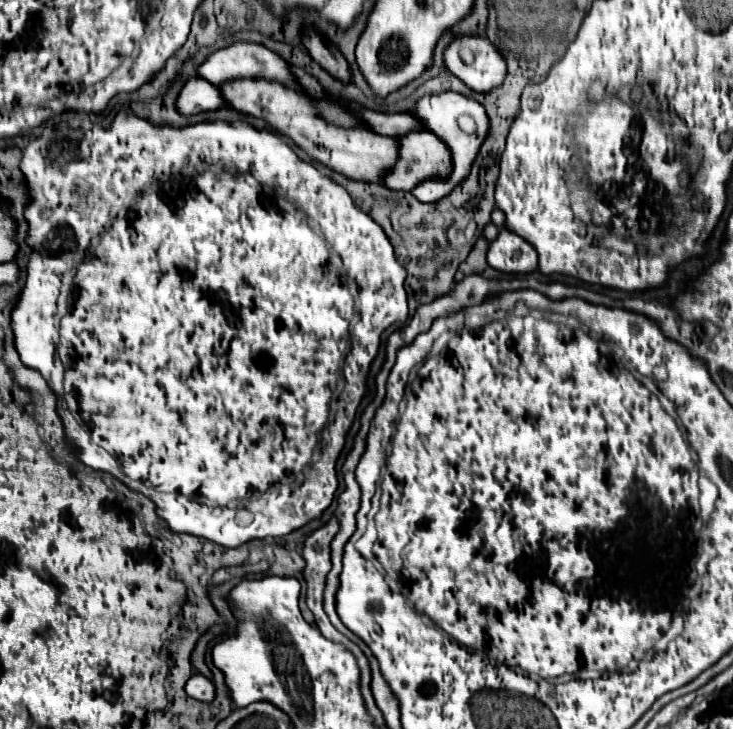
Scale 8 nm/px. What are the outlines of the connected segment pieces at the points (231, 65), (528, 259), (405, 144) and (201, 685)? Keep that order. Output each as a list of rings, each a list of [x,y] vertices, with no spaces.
[[[235,42],[227,48],[211,52],[205,58],[205,62],[197,68],[197,76],[205,78],[207,82],[213,82],[215,86],[219,86],[223,82],[229,82],[229,80],[237,80],[237,78],[265,78],[265,80],[281,82],[281,84],[301,92],[301,86],[295,82],[295,78],[289,72],[289,64],[281,56],[277,56],[275,52],[267,50],[261,44],[253,44],[253,42]]]
[[[501,228],[497,240],[487,250],[487,264],[499,272],[505,272],[505,274],[529,274],[529,272],[537,270],[537,252],[523,238]]]
[[[415,130],[405,134],[403,142],[401,142],[401,150],[397,152],[397,162],[393,166],[393,170],[389,170],[389,176],[385,176],[385,182],[381,182],[383,186],[387,186],[389,190],[403,190],[409,192],[413,190],[413,186],[417,186],[423,180],[429,178],[445,178],[451,170],[451,158],[449,158],[449,150],[447,146],[433,134],[423,132],[423,130]]]
[[[193,674],[189,678],[189,682],[185,684],[185,692],[187,692],[187,696],[191,696],[199,702],[211,702],[215,696],[215,688],[213,688],[211,680],[207,680],[201,674]]]

